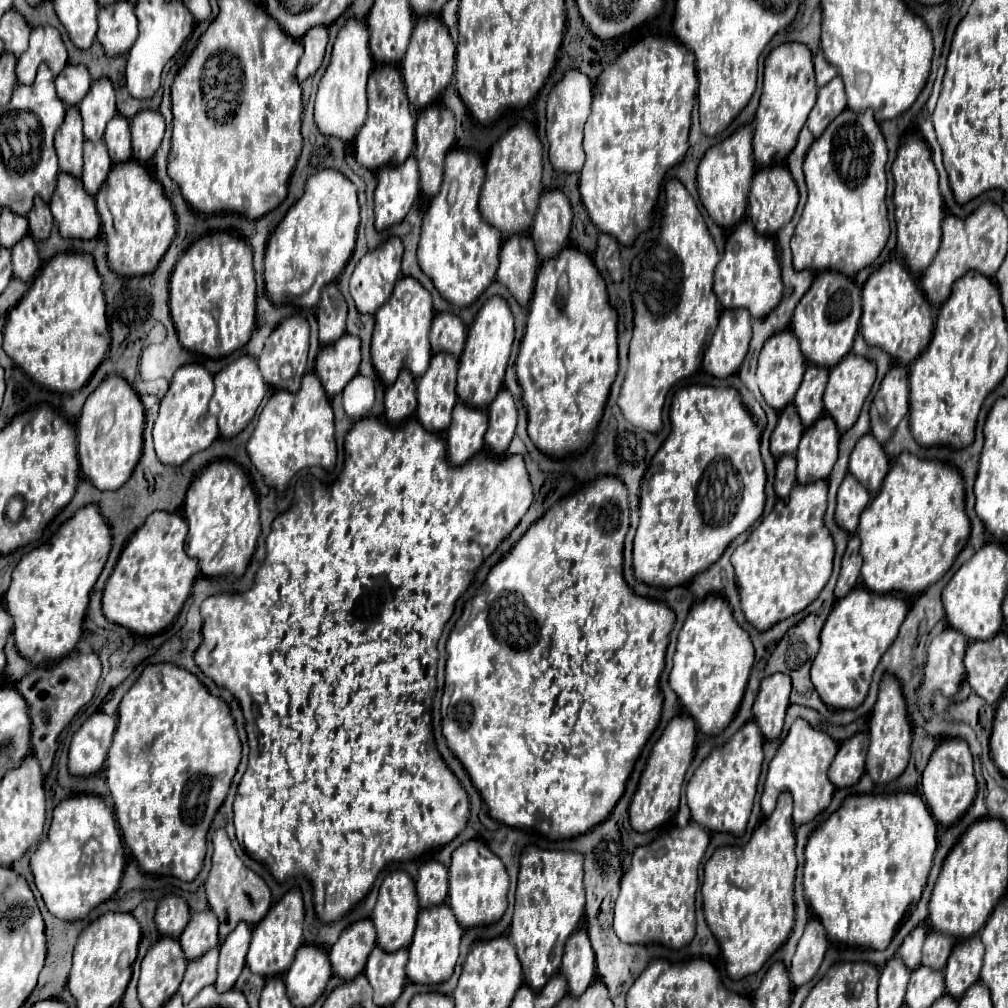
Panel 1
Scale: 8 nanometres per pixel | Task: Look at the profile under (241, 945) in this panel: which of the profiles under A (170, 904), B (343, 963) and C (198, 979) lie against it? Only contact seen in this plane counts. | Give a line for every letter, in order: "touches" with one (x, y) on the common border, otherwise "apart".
A: apart
B: apart
C: touches (217, 964)

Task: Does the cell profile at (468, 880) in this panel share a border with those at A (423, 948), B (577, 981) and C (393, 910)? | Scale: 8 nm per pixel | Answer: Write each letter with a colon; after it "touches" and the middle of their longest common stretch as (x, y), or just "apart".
A: touches (455, 915)
B: apart
C: apart

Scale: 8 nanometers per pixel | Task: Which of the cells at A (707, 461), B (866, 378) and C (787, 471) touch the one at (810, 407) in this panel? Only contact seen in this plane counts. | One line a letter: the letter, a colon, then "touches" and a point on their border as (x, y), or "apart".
A: apart
B: touches (824, 390)
C: apart

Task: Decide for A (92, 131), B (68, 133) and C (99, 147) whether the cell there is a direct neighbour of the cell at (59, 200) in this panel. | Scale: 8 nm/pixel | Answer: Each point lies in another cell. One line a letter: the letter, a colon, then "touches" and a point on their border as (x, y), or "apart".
A: apart
B: touches (70, 173)
C: touches (86, 188)

